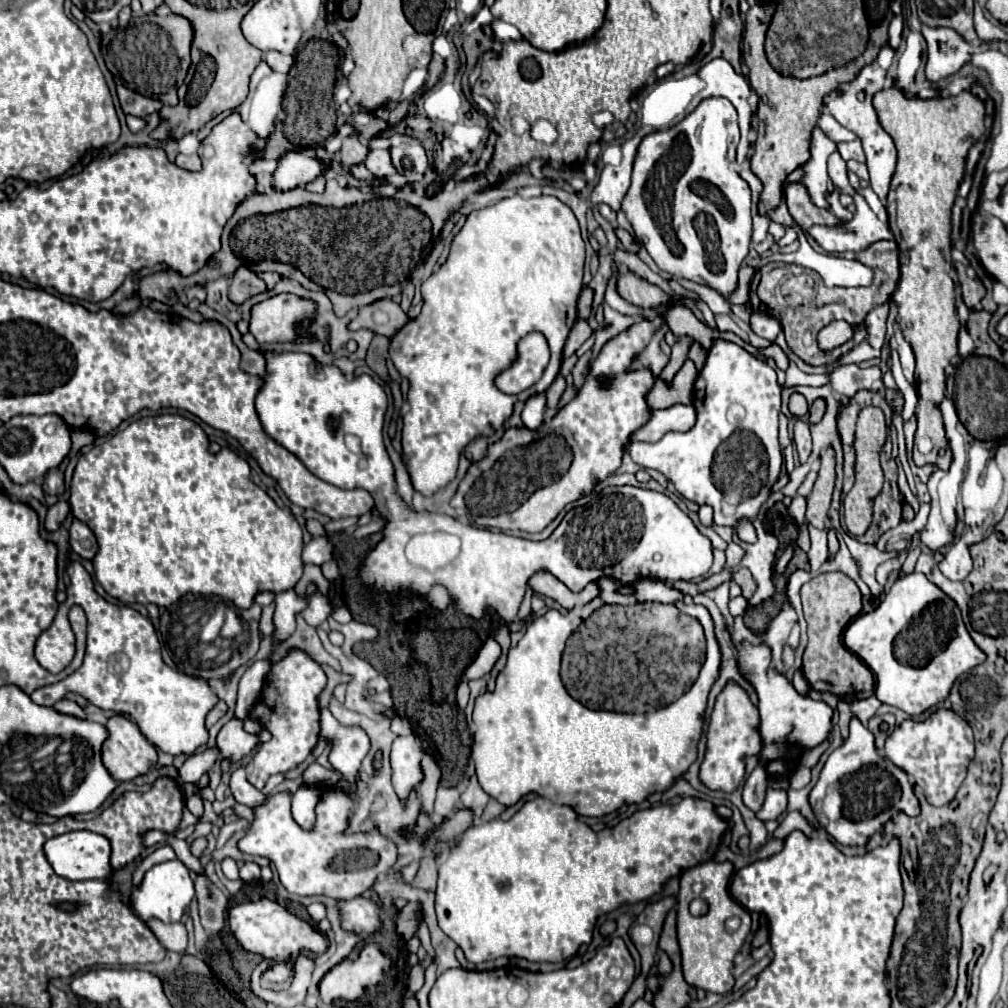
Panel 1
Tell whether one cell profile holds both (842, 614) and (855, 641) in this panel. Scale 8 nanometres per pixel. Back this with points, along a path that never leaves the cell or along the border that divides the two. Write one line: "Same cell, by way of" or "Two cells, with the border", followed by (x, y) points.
Two cells, with the border (857, 619), (854, 619), (845, 628), (843, 642), (851, 652), (857, 654), (871, 668), (876, 680), (874, 693)

